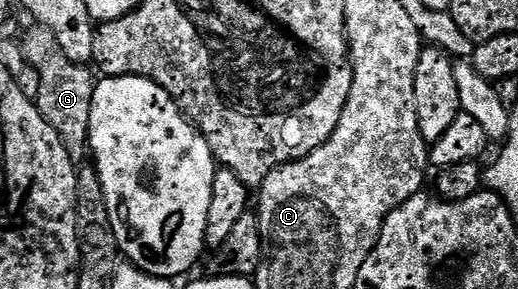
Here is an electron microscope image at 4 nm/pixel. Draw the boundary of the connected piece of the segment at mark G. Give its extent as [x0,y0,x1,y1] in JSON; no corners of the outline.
[20,25,95,165]

